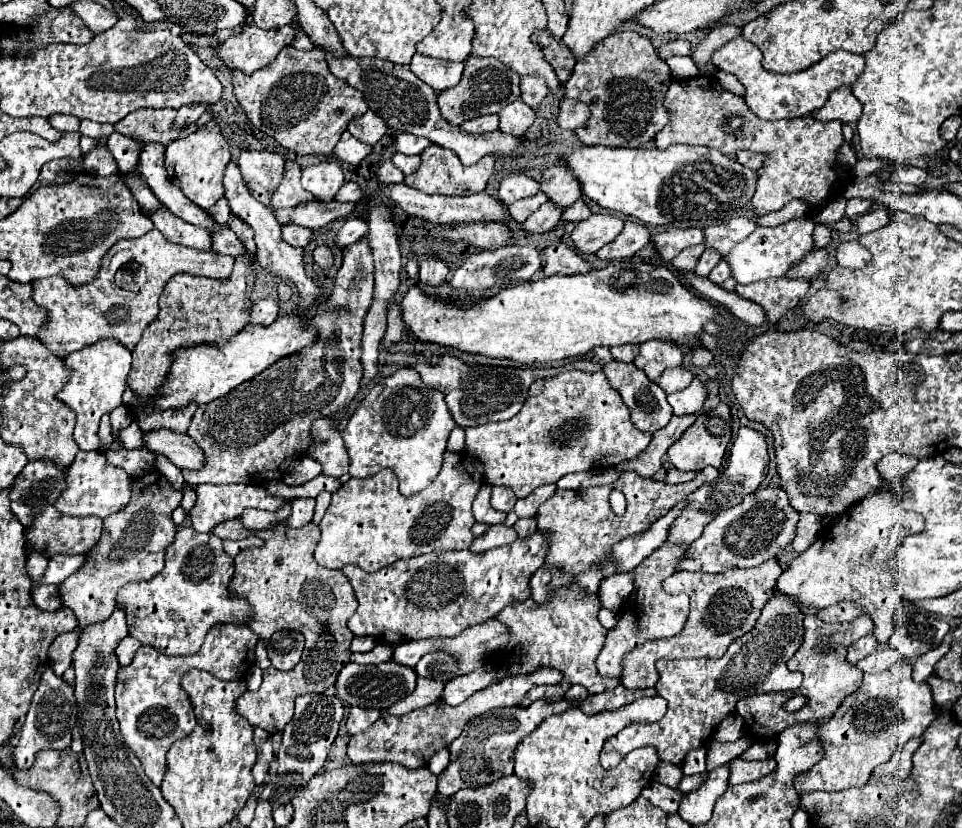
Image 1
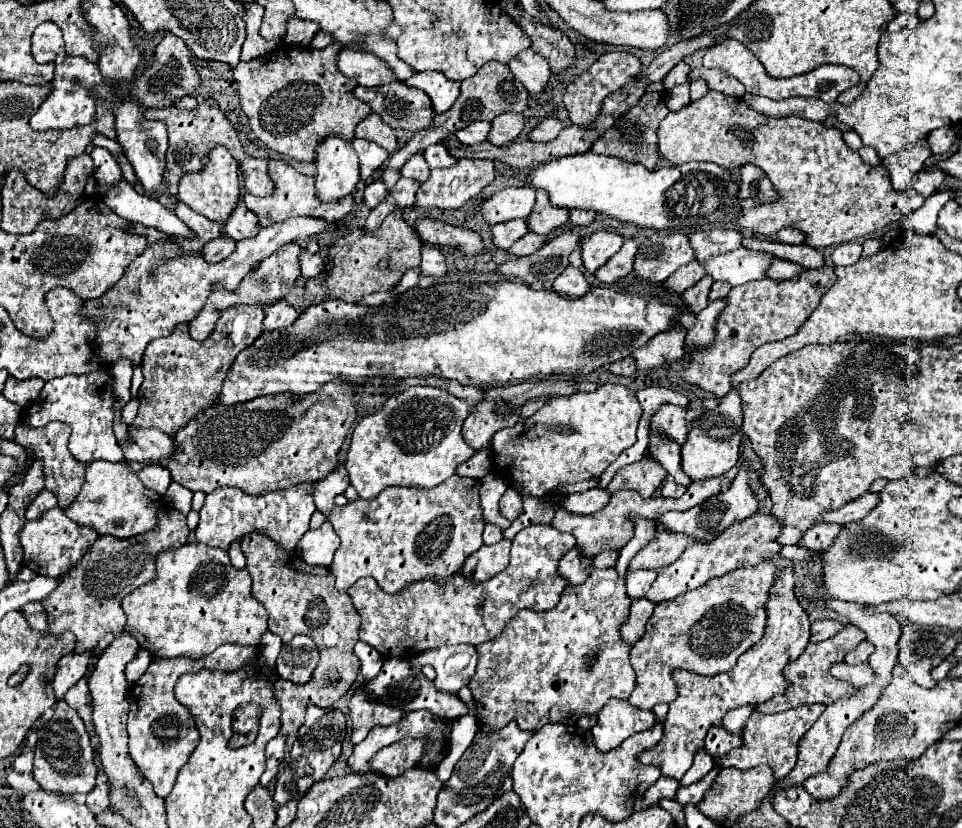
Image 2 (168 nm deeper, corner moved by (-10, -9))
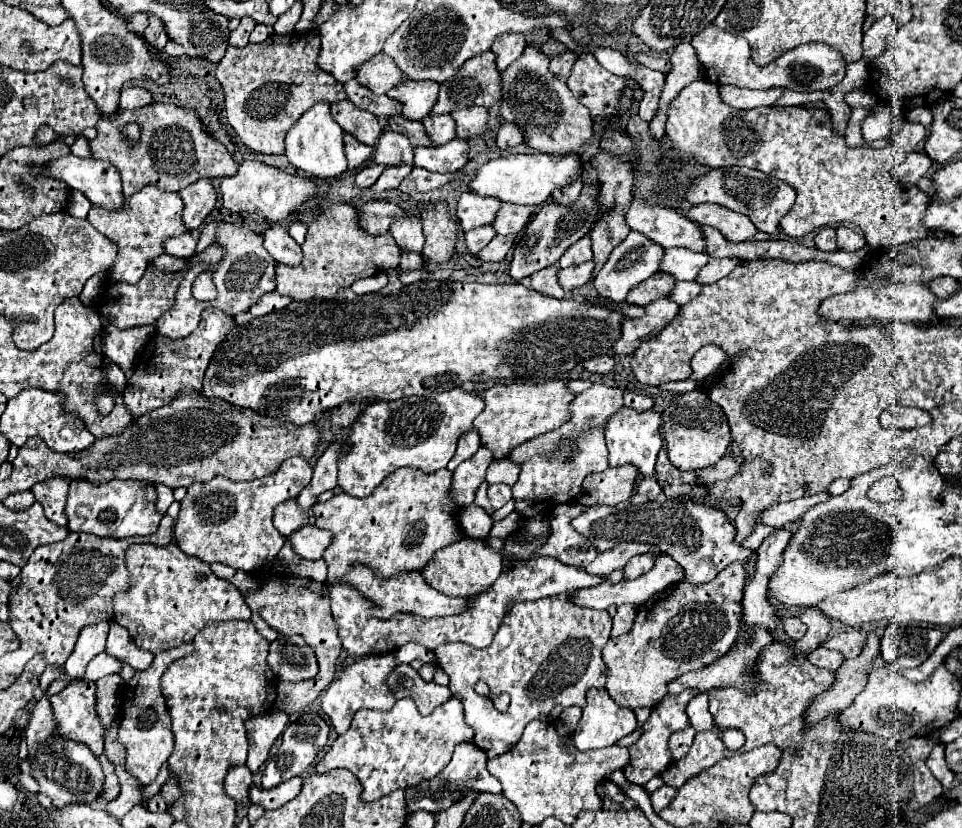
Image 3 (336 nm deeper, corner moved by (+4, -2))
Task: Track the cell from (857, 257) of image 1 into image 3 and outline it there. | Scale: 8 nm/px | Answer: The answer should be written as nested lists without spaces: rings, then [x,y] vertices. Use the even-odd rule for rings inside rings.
[[[824,228],[824,230],[816,232],[814,242],[816,242],[816,248],[818,248],[818,250],[826,250],[826,252],[838,250],[838,244],[836,244],[836,230],[834,230],[834,228]]]

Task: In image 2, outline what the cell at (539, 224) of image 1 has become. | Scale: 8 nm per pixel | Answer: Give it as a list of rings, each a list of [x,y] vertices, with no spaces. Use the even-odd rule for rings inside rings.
[[[526,233],[524,237],[520,237],[510,249],[508,249],[508,253],[512,253],[512,255],[516,255],[516,257],[524,257],[524,255],[532,255],[532,253],[536,253],[544,243],[546,243],[546,239],[548,237],[544,237],[544,235],[536,235],[536,233]]]

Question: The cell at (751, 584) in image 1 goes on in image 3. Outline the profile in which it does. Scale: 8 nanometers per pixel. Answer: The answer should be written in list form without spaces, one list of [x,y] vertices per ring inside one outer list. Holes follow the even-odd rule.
[[[742,562],[728,564],[712,582],[706,584],[690,584],[678,582],[658,596],[652,596],[646,604],[638,606],[634,626],[628,634],[612,638],[606,648],[602,650],[602,658],[608,666],[608,682],[606,690],[612,700],[626,708],[638,706],[656,706],[668,692],[668,684],[690,670],[698,670],[710,666],[718,658],[722,658],[730,646],[736,642],[740,632],[740,618],[742,618],[742,596],[746,586],[746,568]]]

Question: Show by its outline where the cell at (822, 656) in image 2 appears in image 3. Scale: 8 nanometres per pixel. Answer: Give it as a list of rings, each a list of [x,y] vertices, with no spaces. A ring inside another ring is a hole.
[[[808,608],[800,616],[800,620],[804,620],[804,624],[808,626],[808,632],[804,634],[804,638],[800,642],[794,642],[790,648],[792,648],[794,656],[808,658],[810,652],[814,652],[818,646],[822,646],[822,642],[830,634],[832,626],[830,626],[830,620],[820,610],[814,610],[814,608]]]

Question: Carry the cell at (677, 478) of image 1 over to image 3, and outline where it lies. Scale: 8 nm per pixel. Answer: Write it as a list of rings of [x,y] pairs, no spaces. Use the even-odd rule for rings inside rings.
[[[644,476],[644,478],[638,482],[638,492],[640,492],[640,494],[646,494],[650,500],[656,500],[656,496],[662,494],[662,488],[660,488],[660,484],[656,482],[654,476]]]

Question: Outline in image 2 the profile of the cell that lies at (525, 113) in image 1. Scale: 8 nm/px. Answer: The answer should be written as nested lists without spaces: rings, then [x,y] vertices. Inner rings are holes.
[[[508,111],[504,115],[498,115],[496,119],[492,119],[492,131],[488,133],[488,141],[492,145],[508,145],[520,135],[522,127],[524,127],[522,113]]]

